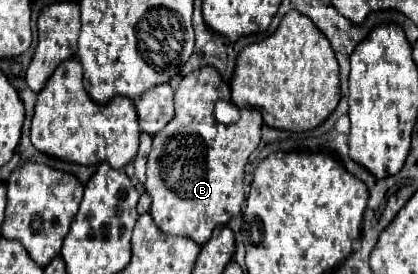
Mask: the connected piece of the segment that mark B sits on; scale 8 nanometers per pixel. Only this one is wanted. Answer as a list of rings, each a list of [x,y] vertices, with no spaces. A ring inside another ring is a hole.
[[[203,67],[185,75],[175,89],[175,117],[153,135],[153,149],[147,157],[145,189],[153,199],[153,221],[161,231],[187,235],[199,245],[211,237],[215,227],[227,225],[231,217],[241,213],[243,169],[259,145],[263,125],[259,111],[253,109],[245,109],[239,123],[217,123],[213,105],[219,99],[231,99],[231,91],[217,69]]]

